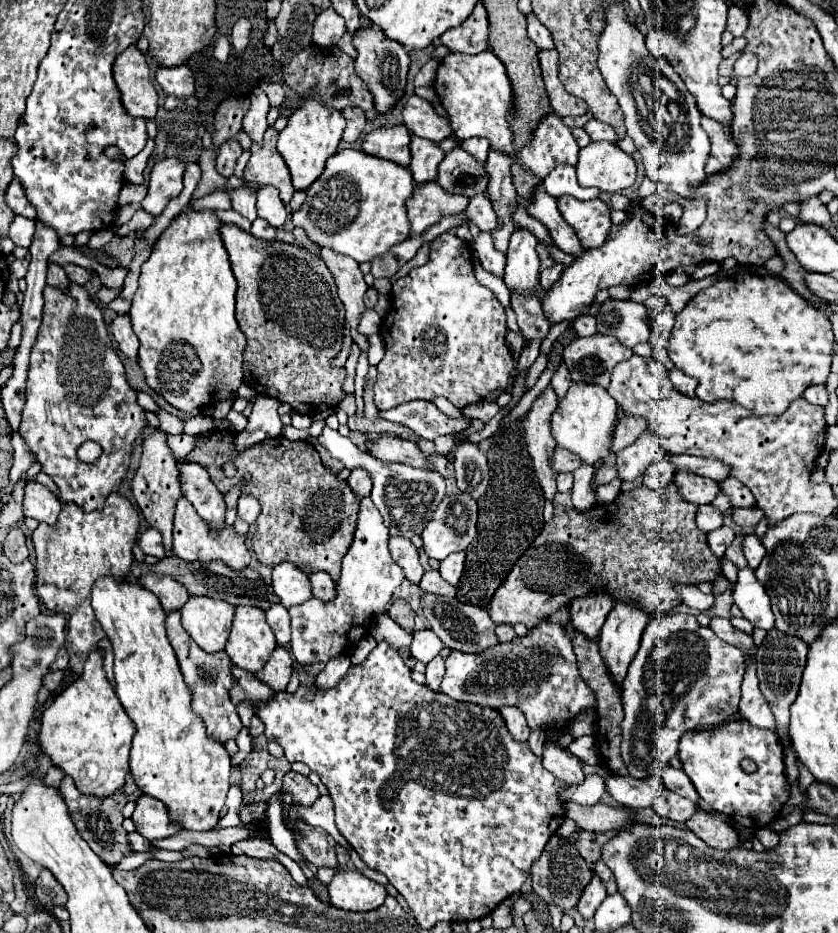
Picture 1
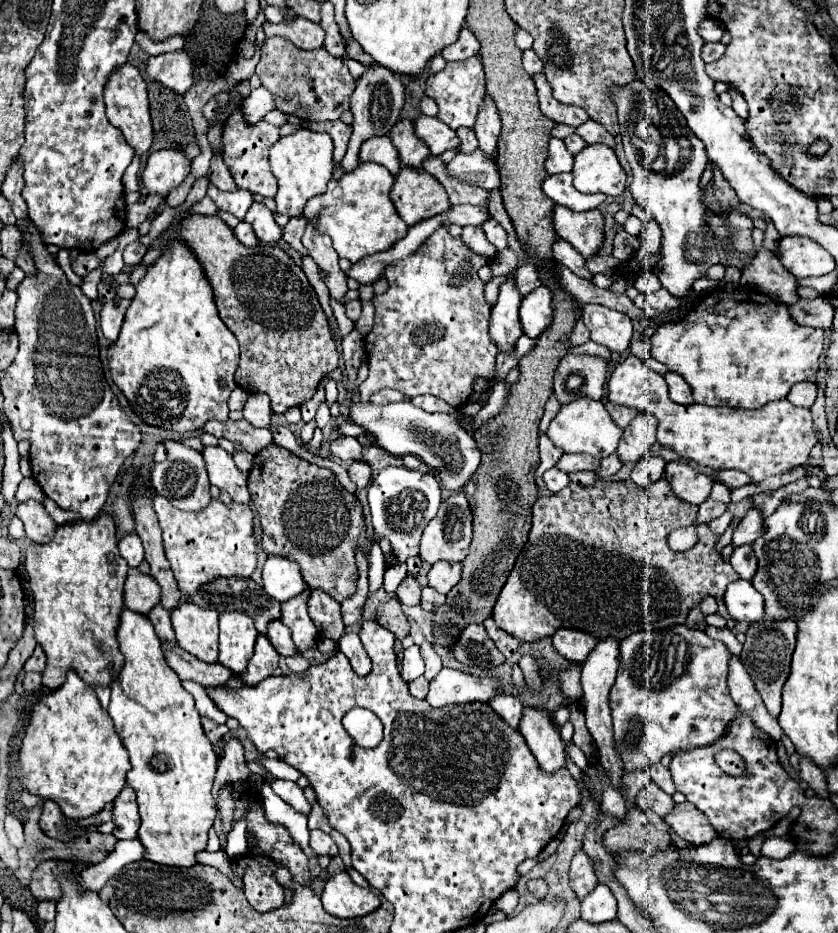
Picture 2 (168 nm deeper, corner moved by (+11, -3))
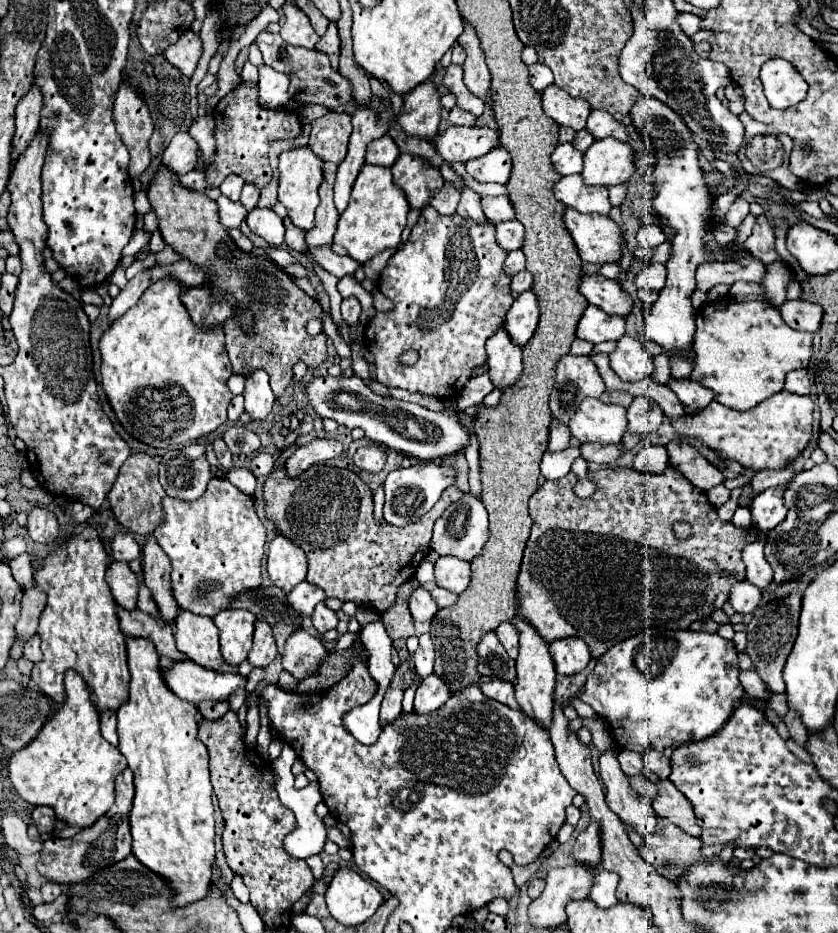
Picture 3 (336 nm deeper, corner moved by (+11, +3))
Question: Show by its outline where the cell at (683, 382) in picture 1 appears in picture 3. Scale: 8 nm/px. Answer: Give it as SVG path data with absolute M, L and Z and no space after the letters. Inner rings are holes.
M670 378L668 388L678 396L678 400L694 410L704 410L712 400L714 394L706 386L700 386L698 382L692 380L674 380Z

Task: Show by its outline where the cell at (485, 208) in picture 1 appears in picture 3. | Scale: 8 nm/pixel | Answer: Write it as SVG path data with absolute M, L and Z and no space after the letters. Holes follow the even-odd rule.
M518 220L500 222L496 224L496 240L508 252L518 250L522 248L522 242L524 242L524 226Z

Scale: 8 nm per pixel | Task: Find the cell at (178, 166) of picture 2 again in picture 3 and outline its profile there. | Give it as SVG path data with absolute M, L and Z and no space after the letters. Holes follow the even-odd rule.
M188 132L176 134L170 140L170 144L162 156L162 164L168 166L170 170L174 170L178 176L194 170L196 160L198 160L198 142Z

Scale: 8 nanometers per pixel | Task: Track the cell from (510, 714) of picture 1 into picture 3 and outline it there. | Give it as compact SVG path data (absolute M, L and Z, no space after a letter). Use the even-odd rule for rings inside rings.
M490 680L490 682L484 682L484 684L480 686L480 690L482 690L488 698L492 698L492 700L498 700L498 702L502 702L502 704L514 708L514 710L518 708L518 702L516 702L516 698L514 698L514 686L512 686L510 682Z

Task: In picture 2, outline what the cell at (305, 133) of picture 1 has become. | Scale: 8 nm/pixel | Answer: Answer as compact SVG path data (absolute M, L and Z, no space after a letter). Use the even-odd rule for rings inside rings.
M300 128L290 136L282 136L270 148L270 164L272 172L278 180L276 194L276 212L284 216L300 216L308 198L322 194L326 190L328 180L332 178L332 138L326 132L314 132L308 128Z

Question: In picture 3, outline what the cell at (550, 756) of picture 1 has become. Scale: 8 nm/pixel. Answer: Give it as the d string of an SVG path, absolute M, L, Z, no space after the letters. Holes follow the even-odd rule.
M516 616L514 620L516 630L520 632L520 652L516 658L516 670L518 670L518 678L514 684L516 690L516 700L520 704L520 710L524 714L528 714L530 718L534 718L538 724L542 724L544 728L550 728L552 722L552 708L554 708L554 682L556 682L556 670L554 670L554 662L548 650L548 642L544 642L540 638L540 634L534 630L532 624L528 624L528 620Z

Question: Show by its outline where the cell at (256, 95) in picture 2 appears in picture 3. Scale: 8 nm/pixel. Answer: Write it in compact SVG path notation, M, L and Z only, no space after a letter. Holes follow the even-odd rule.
M262 66L260 70L260 104L264 108L280 108L290 100L288 94L288 86L290 86L290 78L284 72L276 72L270 66Z

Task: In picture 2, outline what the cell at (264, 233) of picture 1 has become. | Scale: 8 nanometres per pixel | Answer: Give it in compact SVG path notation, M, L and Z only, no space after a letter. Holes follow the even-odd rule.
M240 222L240 224L234 228L234 234L236 234L236 238L238 238L244 246L256 246L256 244L258 244L258 240L256 240L256 236L254 236L254 232L252 232L252 228L250 228L248 222Z

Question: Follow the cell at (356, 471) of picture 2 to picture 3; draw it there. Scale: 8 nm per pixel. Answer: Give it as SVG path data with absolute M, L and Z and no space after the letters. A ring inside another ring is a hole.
M378 444L362 446L354 454L354 464L362 470L368 470L368 472L380 472L386 464L386 450L380 448Z

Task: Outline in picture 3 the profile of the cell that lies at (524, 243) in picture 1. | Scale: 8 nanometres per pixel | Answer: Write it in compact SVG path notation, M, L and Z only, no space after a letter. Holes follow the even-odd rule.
M500 326L500 330L488 338L486 354L488 374L494 388L504 392L514 386L522 374L522 350L508 338L504 326Z

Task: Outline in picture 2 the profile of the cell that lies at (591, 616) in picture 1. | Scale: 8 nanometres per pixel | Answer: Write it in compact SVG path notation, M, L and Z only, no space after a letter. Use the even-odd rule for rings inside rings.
M558 628L552 634L552 642L554 648L572 662L584 662L586 656L592 652L592 648L596 646L596 638L588 632L580 632L580 630L570 630L570 628Z

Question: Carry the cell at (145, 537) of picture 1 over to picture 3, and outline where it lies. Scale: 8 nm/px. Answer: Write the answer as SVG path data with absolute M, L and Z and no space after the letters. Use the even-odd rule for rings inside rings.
M120 532L112 538L112 558L114 560L124 560L124 562L130 562L134 558L138 558L140 554L140 546L136 544L134 536L128 534L128 532Z

